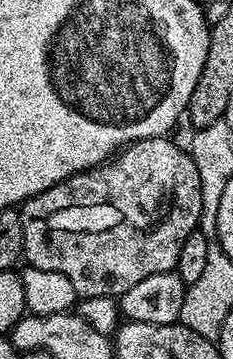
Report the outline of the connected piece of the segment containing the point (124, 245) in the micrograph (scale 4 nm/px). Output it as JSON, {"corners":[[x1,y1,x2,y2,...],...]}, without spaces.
{"corners":[[170,137,137,139,109,161,76,173,21,204,22,253,29,266,64,273,72,281,75,296,121,297,144,277,177,268,184,240,199,230,201,212,200,173,196,173,196,161,192,161,189,150,177,147]]}

